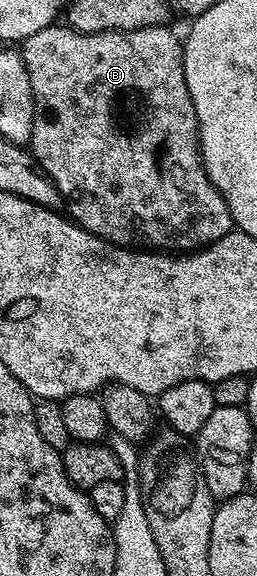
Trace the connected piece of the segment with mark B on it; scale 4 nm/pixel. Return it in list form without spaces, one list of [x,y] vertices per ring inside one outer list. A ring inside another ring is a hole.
[[[54,25],[47,29],[39,29],[39,33],[24,39],[19,50],[23,57],[23,65],[31,77],[33,94],[33,128],[28,146],[31,148],[37,167],[44,171],[44,175],[54,183],[62,195],[64,210],[72,222],[78,223],[92,235],[117,244],[118,247],[164,249],[169,253],[199,251],[234,230],[231,209],[227,209],[227,201],[223,201],[219,189],[215,189],[215,185],[207,177],[205,166],[201,163],[195,105],[191,101],[185,76],[185,49],[179,35],[177,39],[176,33],[169,28],[169,25],[144,27],[134,31],[100,31],[99,33],[83,33],[68,25]]]

